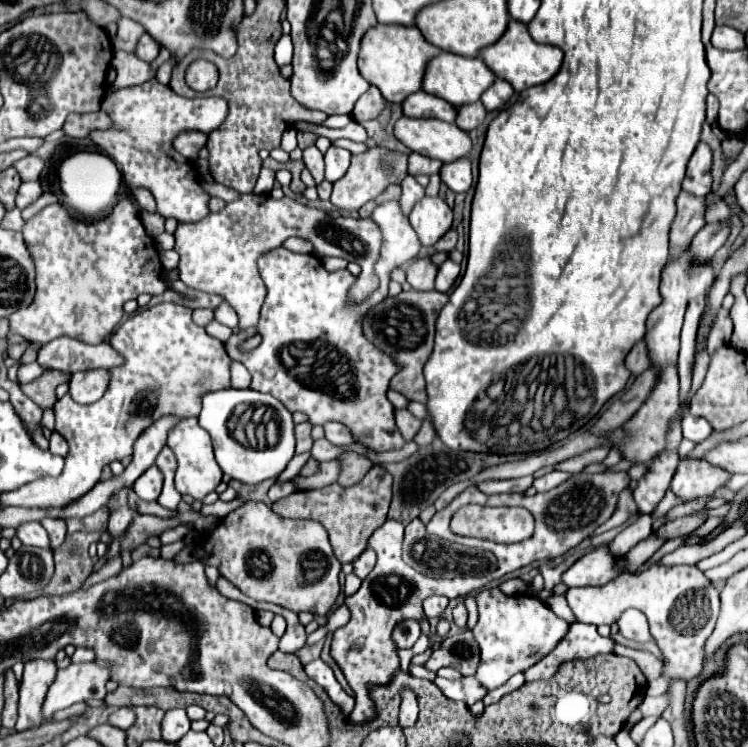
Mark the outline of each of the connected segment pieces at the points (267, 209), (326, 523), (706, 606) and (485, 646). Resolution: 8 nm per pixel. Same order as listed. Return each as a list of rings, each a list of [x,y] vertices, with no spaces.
[[[247,193],[241,195],[239,201],[227,203],[223,211],[219,213],[209,213],[205,219],[197,221],[197,223],[179,223],[177,231],[175,231],[175,251],[181,255],[179,261],[179,279],[197,291],[205,291],[205,293],[215,293],[221,295],[239,315],[239,329],[247,329],[247,327],[255,327],[259,321],[259,311],[265,299],[265,283],[259,277],[257,271],[257,259],[283,245],[285,239],[289,237],[303,237],[309,239],[315,247],[315,253],[319,257],[345,257],[347,261],[355,261],[365,269],[365,277],[361,277],[361,287],[353,287],[347,293],[347,301],[353,305],[359,305],[365,301],[365,297],[369,293],[373,293],[379,287],[379,279],[373,271],[373,265],[379,259],[379,251],[381,251],[381,229],[373,219],[353,219],[353,217],[337,217],[331,219],[327,217],[325,211],[315,209],[315,207],[305,207],[289,197],[283,197],[279,201],[271,199],[269,195],[255,195],[255,193]]]
[[[373,465],[369,473],[357,485],[345,489],[339,483],[327,485],[323,489],[311,491],[297,491],[285,499],[273,503],[273,511],[285,519],[315,519],[319,521],[333,545],[333,553],[341,563],[353,563],[367,547],[369,537],[377,527],[381,527],[387,519],[389,503],[393,497],[393,477],[381,465]]]
[[[653,565],[641,575],[621,575],[605,587],[575,587],[567,591],[567,601],[581,623],[613,625],[625,609],[639,609],[649,621],[653,639],[663,653],[663,675],[648,683],[647,695],[667,691],[671,679],[691,681],[703,669],[703,645],[713,633],[719,617],[719,589],[693,565]]]
[[[497,587],[477,593],[479,621],[473,635],[481,647],[481,663],[475,677],[487,687],[495,689],[504,684],[504,678],[523,673],[541,661],[567,635],[569,623],[557,617],[547,603],[533,595],[503,595]]]

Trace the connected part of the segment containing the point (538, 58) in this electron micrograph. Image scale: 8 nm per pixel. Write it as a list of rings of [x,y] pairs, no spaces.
[[[513,19],[509,21],[507,31],[501,35],[501,39],[497,43],[485,47],[479,55],[485,61],[485,65],[495,73],[495,77],[505,79],[517,93],[527,87],[535,87],[535,85],[549,81],[559,71],[561,61],[563,61],[561,49],[557,49],[553,45],[535,43],[527,31],[527,25],[517,23]]]

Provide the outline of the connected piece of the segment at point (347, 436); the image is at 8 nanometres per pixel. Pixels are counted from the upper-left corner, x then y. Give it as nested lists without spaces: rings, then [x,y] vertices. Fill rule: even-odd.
[[[327,423],[325,425],[325,437],[335,445],[349,445],[355,441],[353,433],[341,423]]]

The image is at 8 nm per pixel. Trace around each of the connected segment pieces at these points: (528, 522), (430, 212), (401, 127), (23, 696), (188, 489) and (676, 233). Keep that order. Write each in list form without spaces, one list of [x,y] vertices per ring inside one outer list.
[[[465,505],[451,517],[451,531],[497,543],[519,543],[533,535],[533,515],[521,507]]]
[[[423,197],[411,211],[409,223],[421,245],[433,247],[453,223],[453,211],[441,197]]]
[[[403,115],[393,125],[393,133],[411,151],[443,163],[465,157],[471,149],[471,139],[465,131],[437,119],[411,119]]]
[[[29,661],[29,663],[25,663],[25,673],[23,673],[23,681],[19,687],[19,719],[17,719],[15,731],[25,731],[25,729],[39,727],[41,723],[45,723],[41,707],[43,707],[47,689],[51,687],[51,683],[55,679],[55,673],[57,673],[57,667],[53,661]]]
[[[195,417],[183,419],[169,433],[167,445],[177,455],[179,467],[177,467],[177,475],[175,475],[175,485],[177,485],[177,491],[181,495],[191,495],[193,499],[205,499],[205,495],[209,495],[211,491],[215,491],[215,487],[221,483],[223,471],[217,467],[217,461],[213,457],[213,445],[211,445],[209,433],[197,423]]]
[[[681,191],[677,199],[677,217],[671,225],[671,255],[689,247],[695,233],[705,225],[705,197]]]

